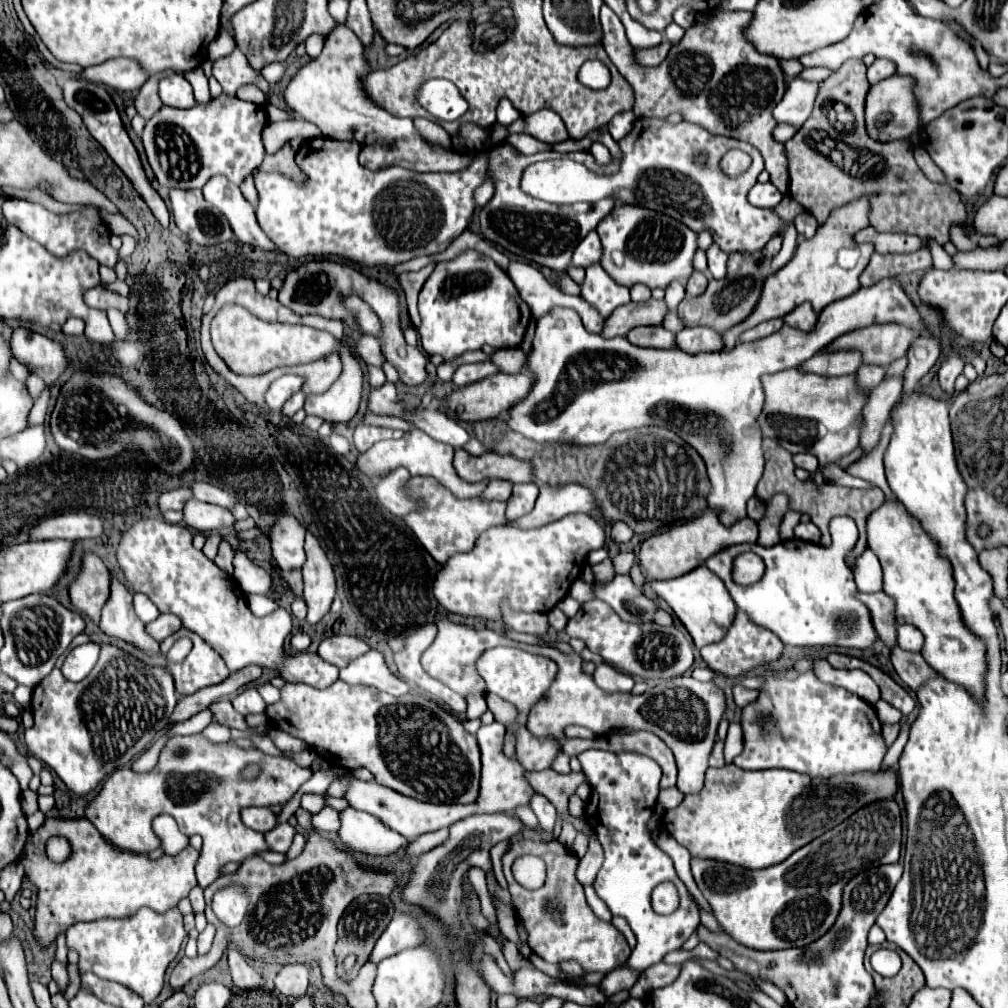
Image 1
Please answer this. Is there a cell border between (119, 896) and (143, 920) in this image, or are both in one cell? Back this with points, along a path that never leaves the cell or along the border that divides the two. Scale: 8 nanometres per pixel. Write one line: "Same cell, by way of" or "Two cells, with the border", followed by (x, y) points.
Two cells, with the border (73, 925), (79, 922), (97, 921), (106, 917), (131, 917), (142, 907), (149, 907), (156, 911), (156, 913), (165, 913), (172, 907), (178, 906)

